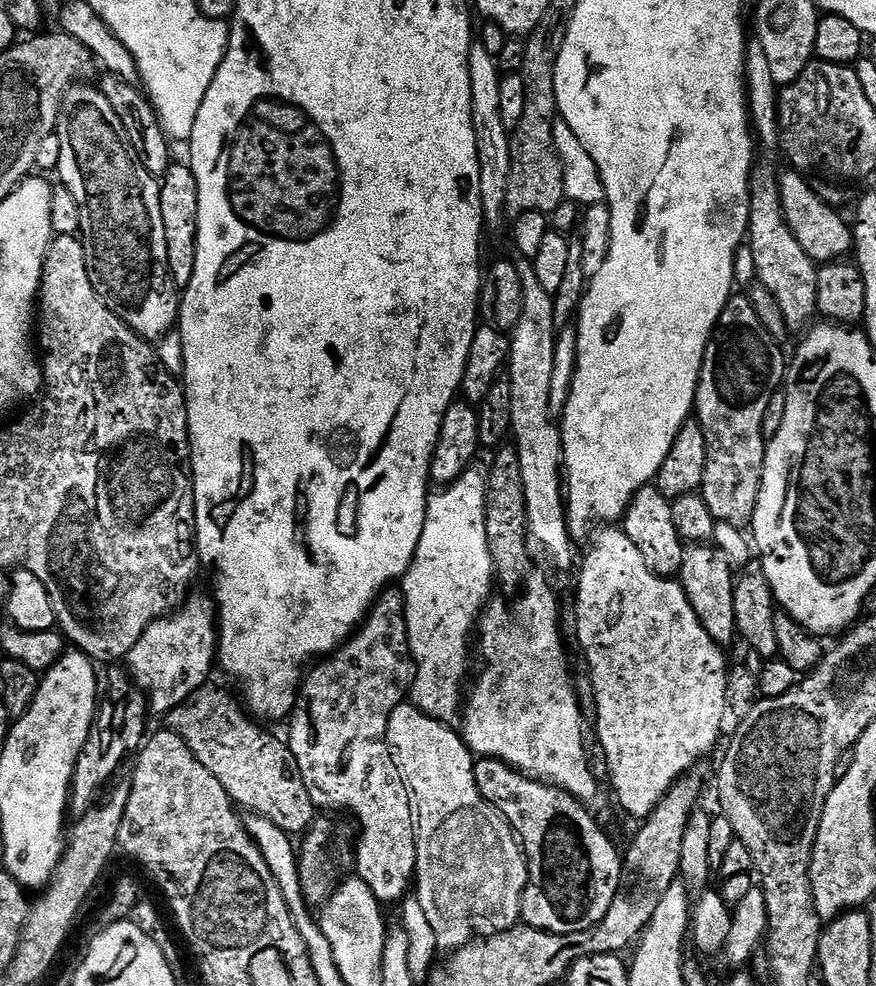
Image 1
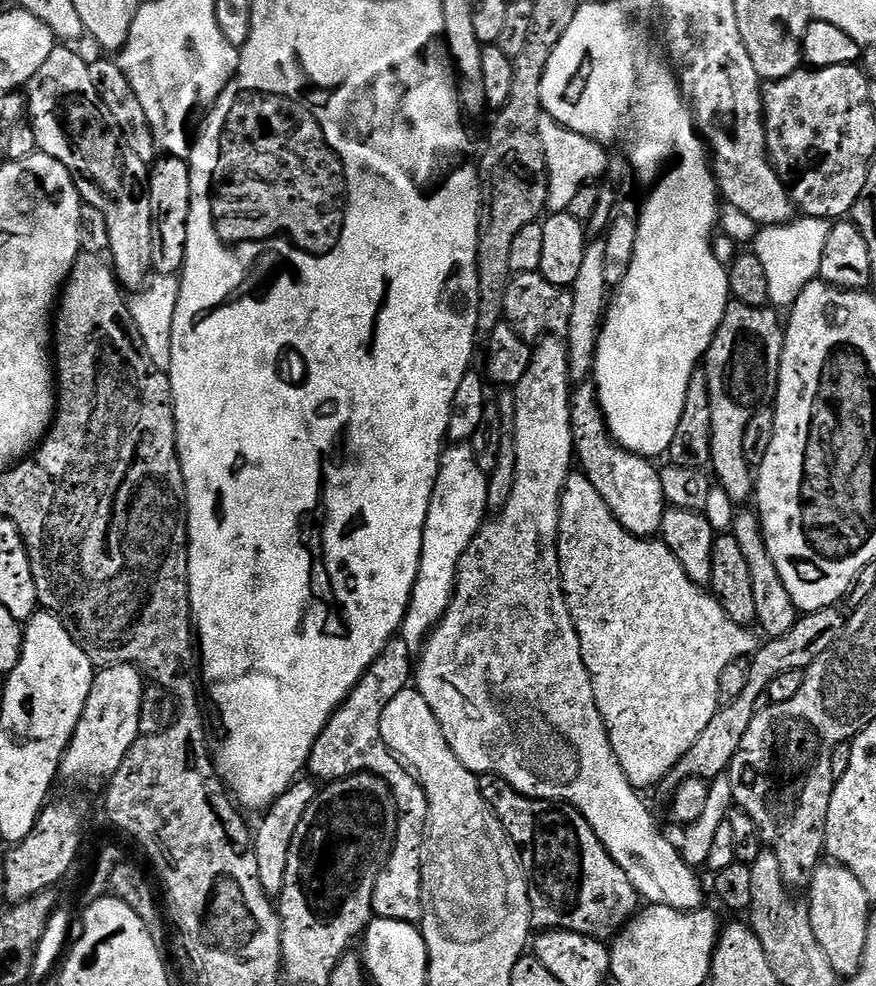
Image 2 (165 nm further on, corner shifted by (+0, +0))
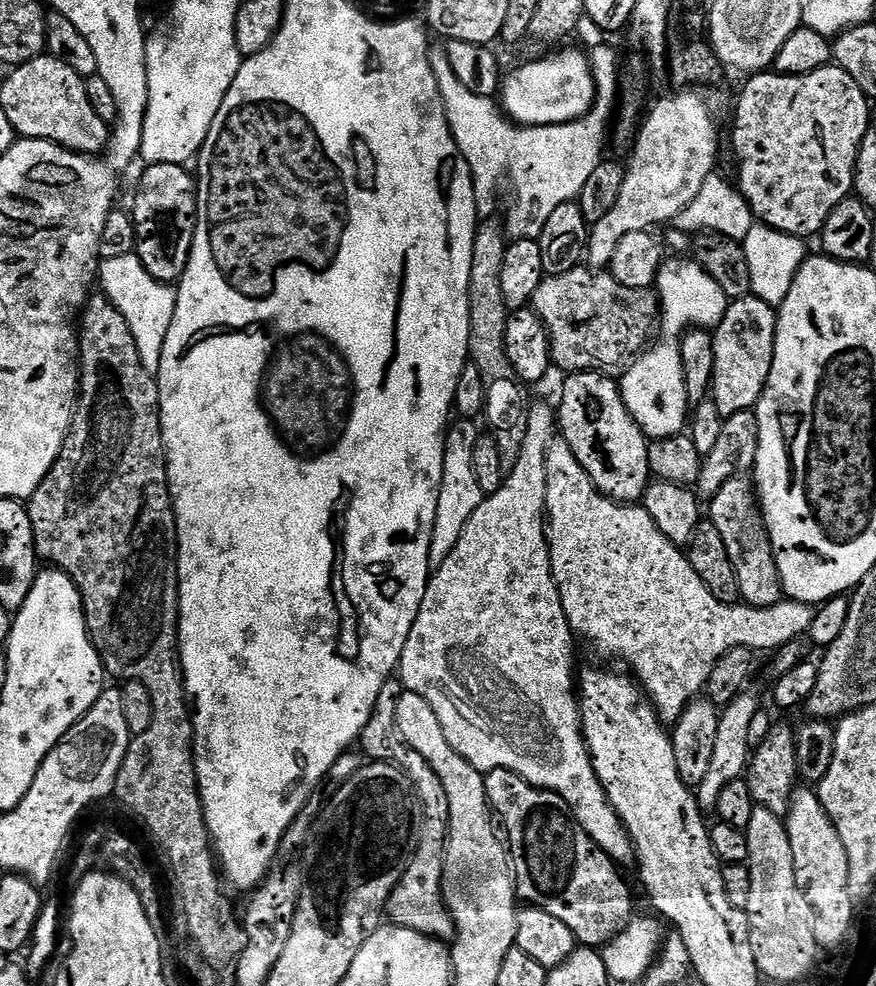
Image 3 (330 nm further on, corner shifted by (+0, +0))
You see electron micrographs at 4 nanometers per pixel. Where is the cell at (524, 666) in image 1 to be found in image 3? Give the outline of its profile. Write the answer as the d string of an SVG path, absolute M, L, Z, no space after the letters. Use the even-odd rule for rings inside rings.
M548 404L531 405L528 408L528 425L526 426L526 438L522 442L522 454L518 454L518 462L514 462L514 470L504 477L504 484L496 492L485 495L484 500L470 514L466 522L466 530L462 530L462 538L458 538L458 546L450 550L450 554L442 562L440 568L431 573L428 581L428 589L424 595L424 601L420 607L418 618L414 618L414 626L410 630L410 638L406 638L406 646L402 650L398 679L409 692L417 692L438 714L438 722L442 722L442 730L446 734L446 742L474 766L474 770L482 773L490 773L499 768L510 770L521 776L526 782L530 782L535 788L545 788L548 792L558 794L572 807L572 817L580 823L582 830L596 843L600 849L612 859L631 861L634 856L632 838L624 828L624 823L616 811L612 809L612 803L608 795L604 793L604 787L600 784L598 774L592 765L592 755L588 752L588 746L580 723L580 701L578 699L578 672L576 668L576 652L572 649L574 633L568 624L566 610L562 610L562 598L558 586L554 582L552 563L548 553L548 533L546 531L546 454L552 441L558 436L558 412L555 407Z

